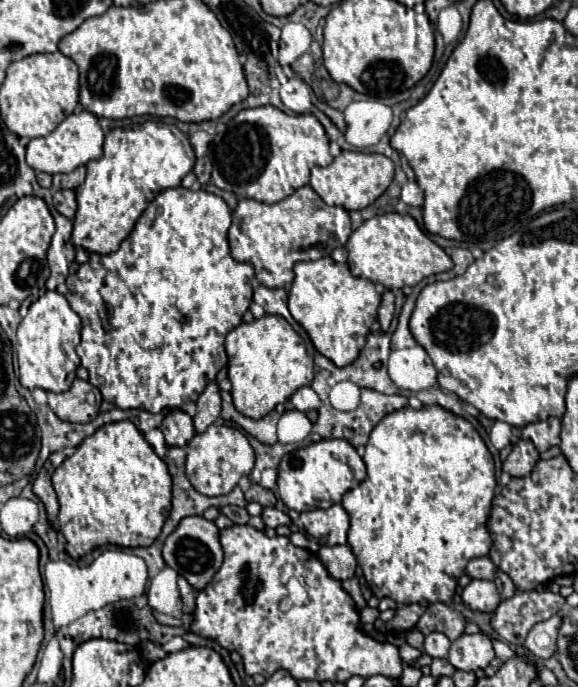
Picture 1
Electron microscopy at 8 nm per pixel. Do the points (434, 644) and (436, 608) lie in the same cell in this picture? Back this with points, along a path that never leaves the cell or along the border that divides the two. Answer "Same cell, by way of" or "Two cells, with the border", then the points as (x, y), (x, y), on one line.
Two cells, with the border (426, 636), (434, 632), (441, 632), (444, 633), (452, 642)

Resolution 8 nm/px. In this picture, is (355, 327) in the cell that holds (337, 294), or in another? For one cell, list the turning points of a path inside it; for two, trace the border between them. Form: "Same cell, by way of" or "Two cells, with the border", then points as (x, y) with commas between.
Same cell, by way of (348, 316), (353, 327)

